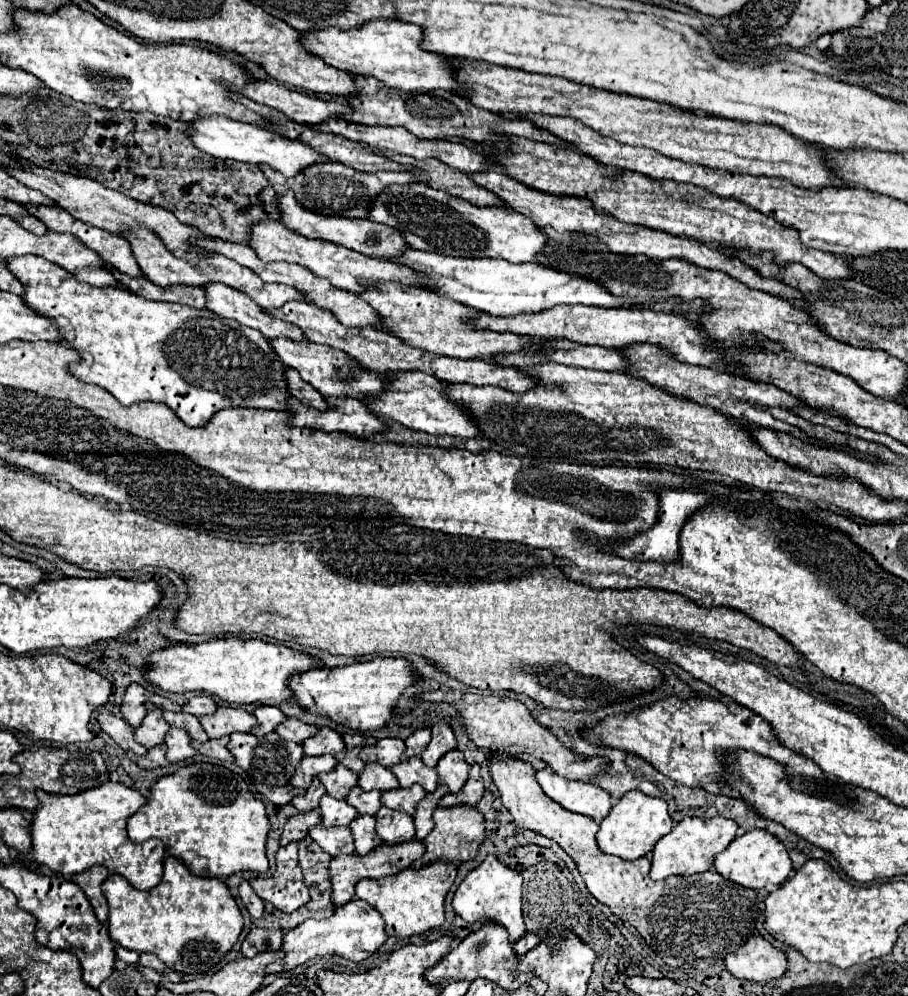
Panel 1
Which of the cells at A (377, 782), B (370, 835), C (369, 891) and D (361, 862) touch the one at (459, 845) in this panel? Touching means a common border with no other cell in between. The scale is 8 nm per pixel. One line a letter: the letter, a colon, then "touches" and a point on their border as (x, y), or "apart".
A: apart
B: apart
C: touches (433, 862)
D: touches (422, 853)

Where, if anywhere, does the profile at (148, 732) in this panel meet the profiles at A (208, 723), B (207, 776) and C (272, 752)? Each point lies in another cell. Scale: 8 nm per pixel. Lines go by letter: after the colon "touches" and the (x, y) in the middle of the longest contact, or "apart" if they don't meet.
A: apart
B: apart
C: apart

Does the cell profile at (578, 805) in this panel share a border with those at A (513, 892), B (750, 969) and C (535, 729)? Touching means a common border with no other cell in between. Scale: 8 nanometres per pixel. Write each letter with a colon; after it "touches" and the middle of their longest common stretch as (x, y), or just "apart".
A: apart
B: touches (560, 804)
C: touches (564, 776)

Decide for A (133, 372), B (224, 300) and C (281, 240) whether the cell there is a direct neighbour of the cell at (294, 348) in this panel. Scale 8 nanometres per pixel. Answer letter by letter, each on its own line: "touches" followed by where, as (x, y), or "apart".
A: touches (277, 354)
B: touches (288, 338)
C: apart

